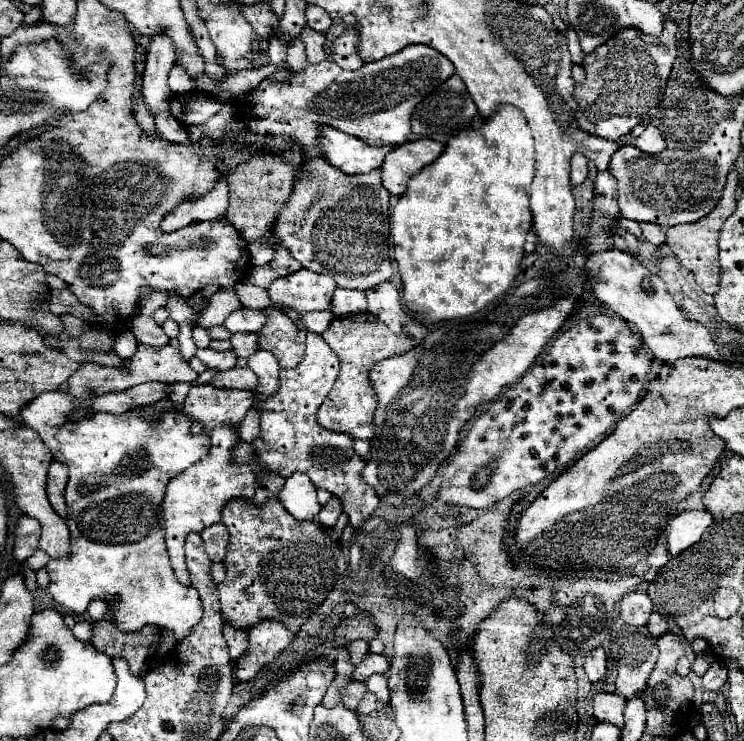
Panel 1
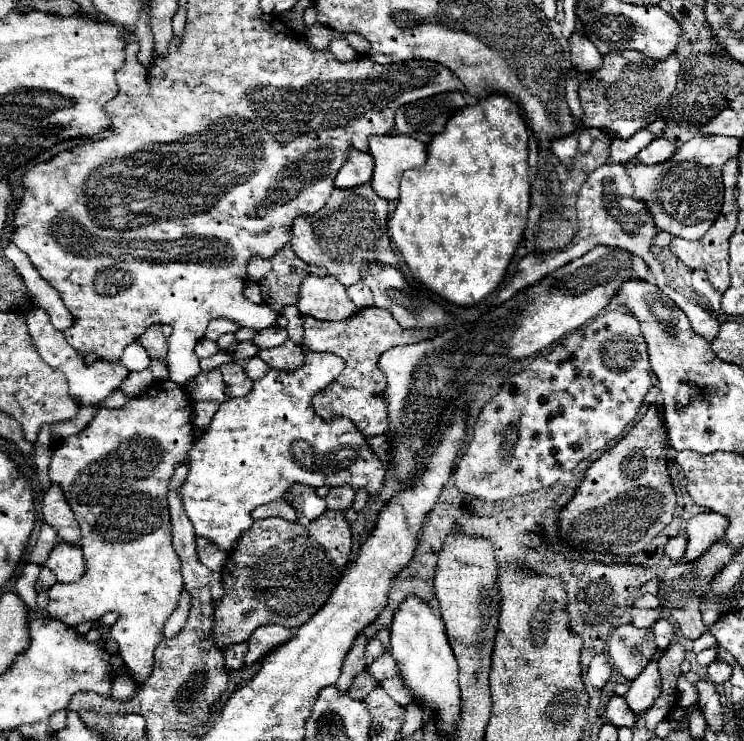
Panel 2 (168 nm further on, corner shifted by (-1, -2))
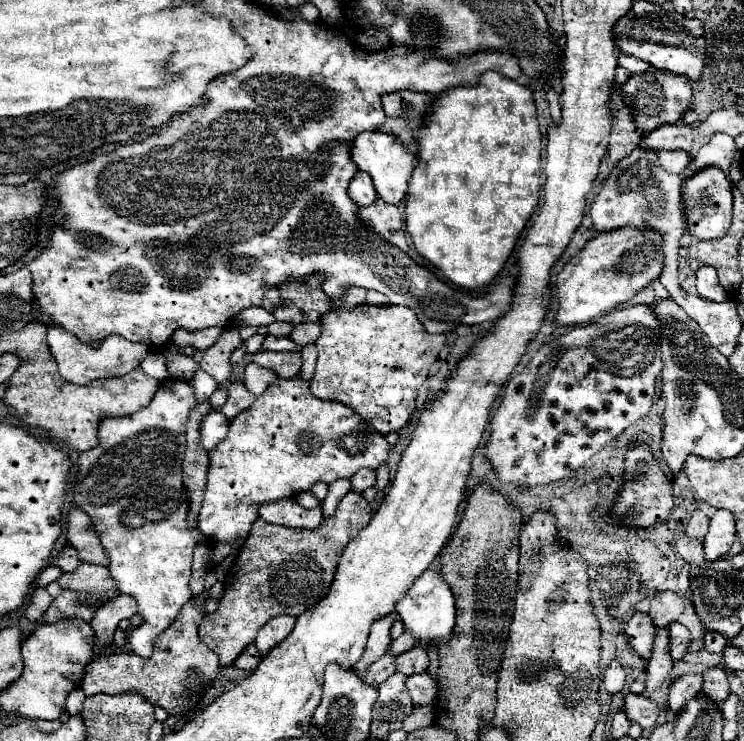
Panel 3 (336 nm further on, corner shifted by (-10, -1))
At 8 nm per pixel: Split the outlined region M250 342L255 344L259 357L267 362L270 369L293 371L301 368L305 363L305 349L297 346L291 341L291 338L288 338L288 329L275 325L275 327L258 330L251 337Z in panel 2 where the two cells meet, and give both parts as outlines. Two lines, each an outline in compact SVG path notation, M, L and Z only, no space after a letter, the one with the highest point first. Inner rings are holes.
M279 326L264 328L256 331L250 342L255 344L258 351L284 344L288 339L288 329Z
M288 338L284 344L258 351L258 355L267 362L270 369L293 371L305 363L306 351Z

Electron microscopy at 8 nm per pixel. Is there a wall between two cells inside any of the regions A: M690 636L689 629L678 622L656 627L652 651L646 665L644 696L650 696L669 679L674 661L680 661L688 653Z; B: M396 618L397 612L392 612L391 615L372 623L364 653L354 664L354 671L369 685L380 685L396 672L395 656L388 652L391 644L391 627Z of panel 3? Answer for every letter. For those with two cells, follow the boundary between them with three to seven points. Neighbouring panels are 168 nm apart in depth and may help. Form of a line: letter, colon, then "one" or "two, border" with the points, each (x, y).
A: two, border (667, 625), (669, 655), (674, 660)
B: two, border (387, 650), (363, 672), (363, 675)

